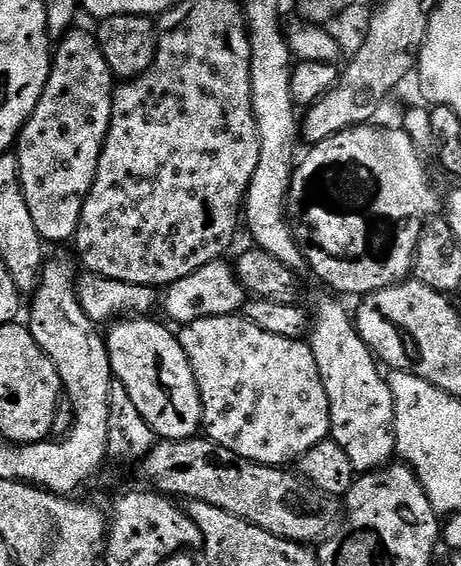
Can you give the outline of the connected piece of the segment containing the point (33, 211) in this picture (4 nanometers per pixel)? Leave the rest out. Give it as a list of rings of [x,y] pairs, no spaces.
[[[78,30],[69,31],[59,41],[46,88],[16,145],[26,204],[35,228],[48,244],[75,237],[112,119],[115,77],[95,35]]]

